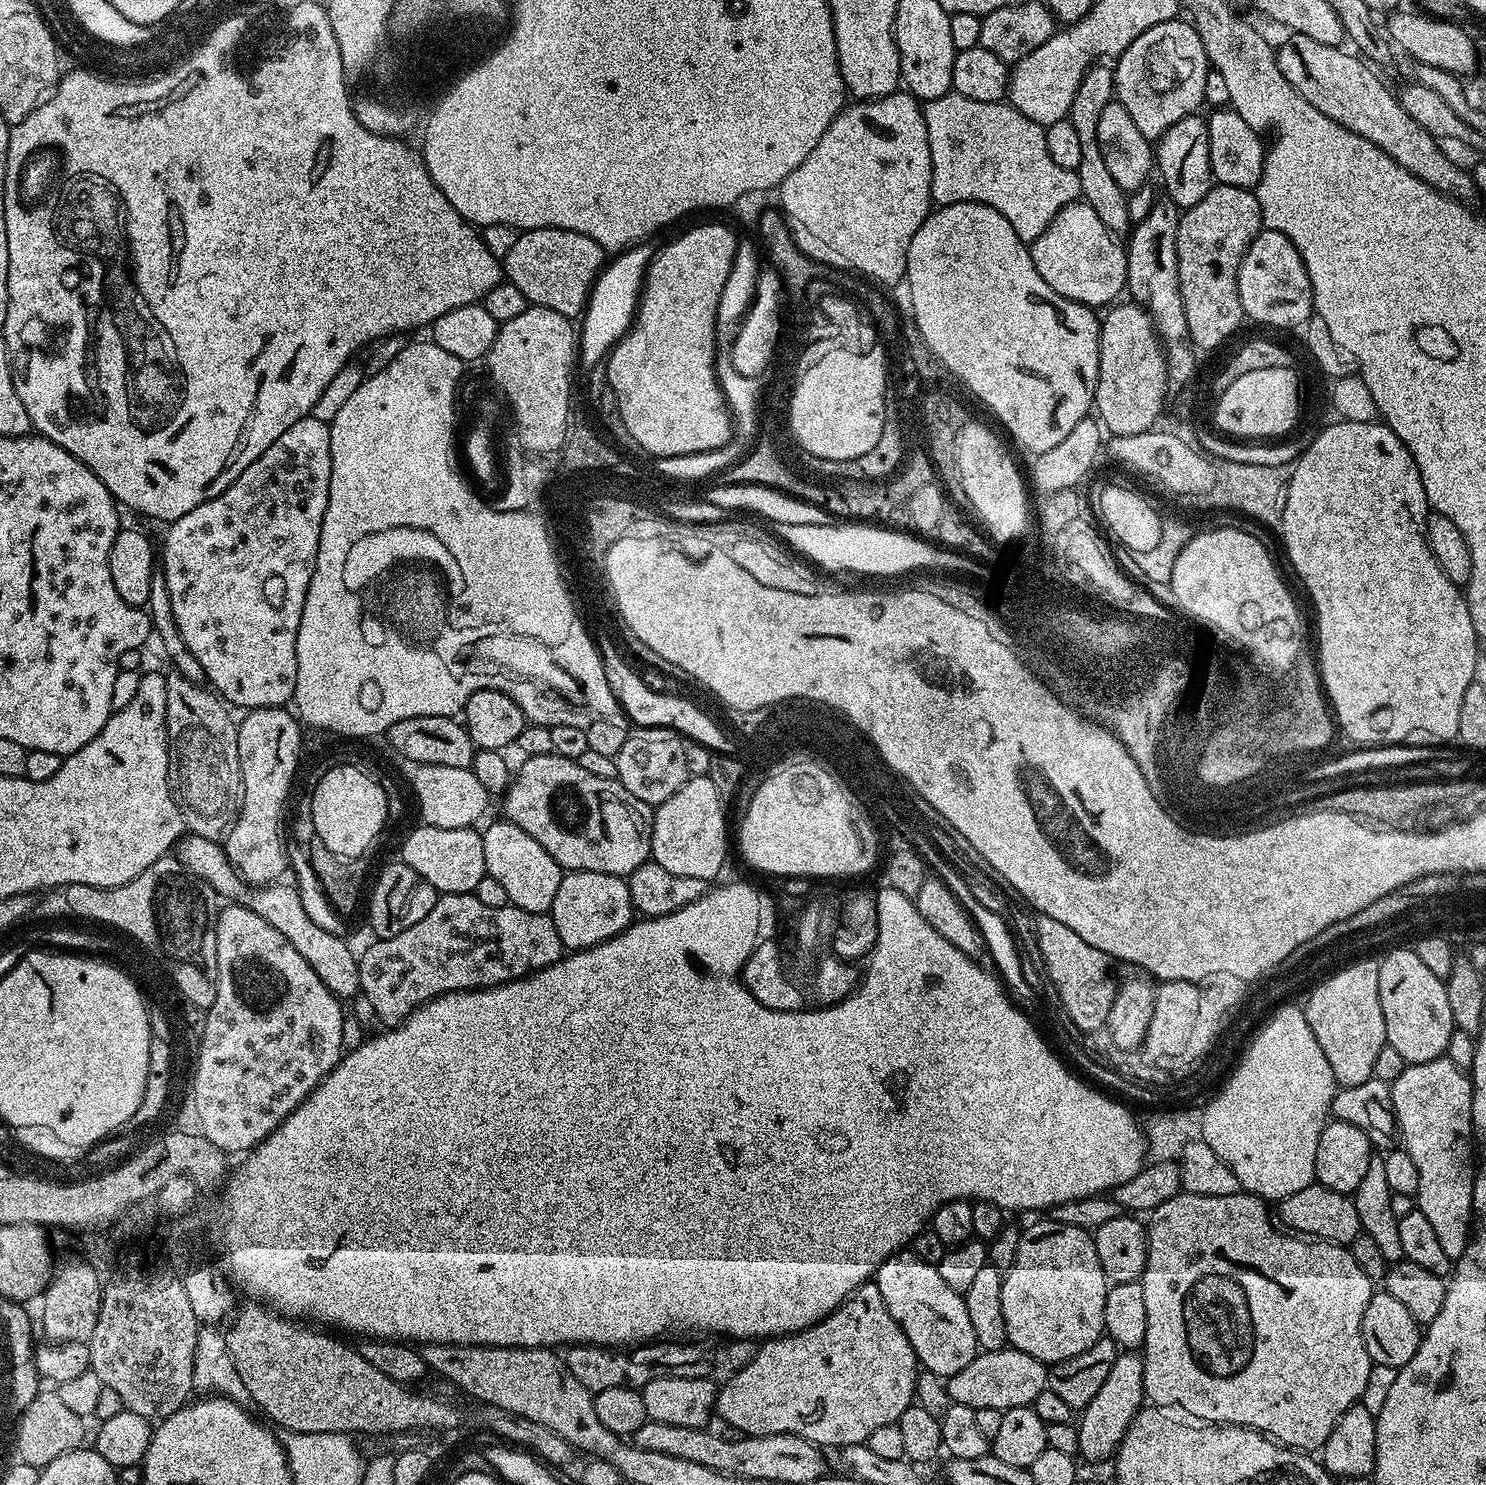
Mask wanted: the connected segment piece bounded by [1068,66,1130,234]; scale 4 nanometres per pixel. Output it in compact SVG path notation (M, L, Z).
M1093 66L1088 69L1088 73L1082 78L1082 86L1078 86L1078 94L1074 94L1074 102L1068 111L1068 119L1072 121L1074 130L1078 134L1078 143L1082 146L1082 162L1074 170L1078 174L1080 183L1080 194L1083 203L1098 214L1098 219L1102 221L1102 226L1110 230L1113 234L1127 233L1130 228L1128 218L1128 197L1114 182L1110 170L1106 166L1106 161L1102 159L1102 149L1098 146L1098 117L1102 110L1113 100L1116 91L1116 77L1111 67Z

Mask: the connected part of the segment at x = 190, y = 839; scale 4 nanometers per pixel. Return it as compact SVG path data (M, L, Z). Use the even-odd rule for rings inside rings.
M185 835L177 843L174 855L182 862L182 866L186 866L195 876L205 880L216 891L217 897L233 904L242 904L254 910L254 914L266 918L266 922L270 922L270 926L274 926L274 930L278 930L278 934L282 934L282 938L286 938L286 942L290 942L290 946L294 946L294 950L298 950L298 954L302 954L302 958L310 962L310 970L314 970L314 974L318 974L318 978L322 978L322 982L326 982L326 986L334 995L339 996L341 1001L348 1002L352 995L360 992L360 965L357 953L352 953L352 948L344 936L335 936L322 930L306 914L295 883L273 882L263 886L249 884L240 877L240 872L230 862L223 847L205 836Z

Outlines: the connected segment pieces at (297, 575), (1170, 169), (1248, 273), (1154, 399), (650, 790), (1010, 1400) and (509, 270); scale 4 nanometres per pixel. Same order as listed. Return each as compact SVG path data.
M313 414L303 416L298 422L294 422L294 426L290 426L290 430L286 430L286 434L282 434L282 438L278 438L278 442L274 442L259 458L250 462L250 466L246 466L238 474L234 483L226 490L222 490L222 494L204 500L202 506L194 506L194 510L190 510L190 514L182 514L182 518L171 521L167 525L168 533L164 536L164 552L162 548L162 575L166 582L166 588L170 590L174 622L178 622L178 634L182 634L182 642L186 642L186 646L190 646L190 654L194 654L194 658L198 658L198 662L202 662L205 681L233 709L279 708L287 705L296 695L298 626L302 622L302 610L318 558L322 522L324 521L328 495L330 494L330 474L332 473L331 433L329 421L319 420Z
M1193 114L1182 118L1166 134L1162 134L1154 144L1154 164L1158 169L1158 176L1164 179L1167 199L1173 200L1176 207L1183 210L1202 202L1214 181L1210 166L1210 142L1208 141L1208 122L1200 114Z
M1261 230L1258 235L1256 235L1254 242L1246 250L1246 254L1242 258L1242 266L1238 270L1238 294L1240 295L1242 306L1244 307L1245 317L1247 317L1249 321L1257 320L1260 324L1269 324L1272 328L1292 328L1295 324L1299 324L1299 326L1303 325L1314 312L1312 306L1312 287L1310 286L1310 278L1308 277L1306 266L1298 254L1298 250L1294 246L1294 242L1290 242L1290 238L1286 238L1286 234L1282 234L1281 232Z
M1117 303L1109 307L1103 313L1100 322L1100 353L1094 412L1101 425L1107 431L1109 428L1112 436L1153 431L1157 427L1156 419L1164 408L1168 388L1170 389L1164 345L1156 335L1152 319L1139 304L1127 303Z
M637 727L629 731L622 750L618 750L615 756L618 766L616 779L642 802L653 806L666 802L670 794L674 794L690 779L684 742L685 737L670 728Z
M1005 1346L998 1351L980 1352L965 1369L947 1377L945 1384L953 1403L971 1409L998 1409L1029 1407L1048 1383L1048 1368L1041 1360L1023 1354L1017 1348Z
M530 228L521 231L518 242L514 242L514 247L510 249L510 254L502 258L502 272L507 283L518 286L518 290L526 294L529 305L549 308L563 316L576 318L585 311L593 285L605 264L604 249L598 246L598 242L594 242L594 238L586 238L586 234L578 234L565 228Z

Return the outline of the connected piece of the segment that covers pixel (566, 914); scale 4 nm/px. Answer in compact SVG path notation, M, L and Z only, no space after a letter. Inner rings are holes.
M565 871L558 882L550 915L565 949L583 950L606 942L633 923L634 909L627 879L614 874Z

